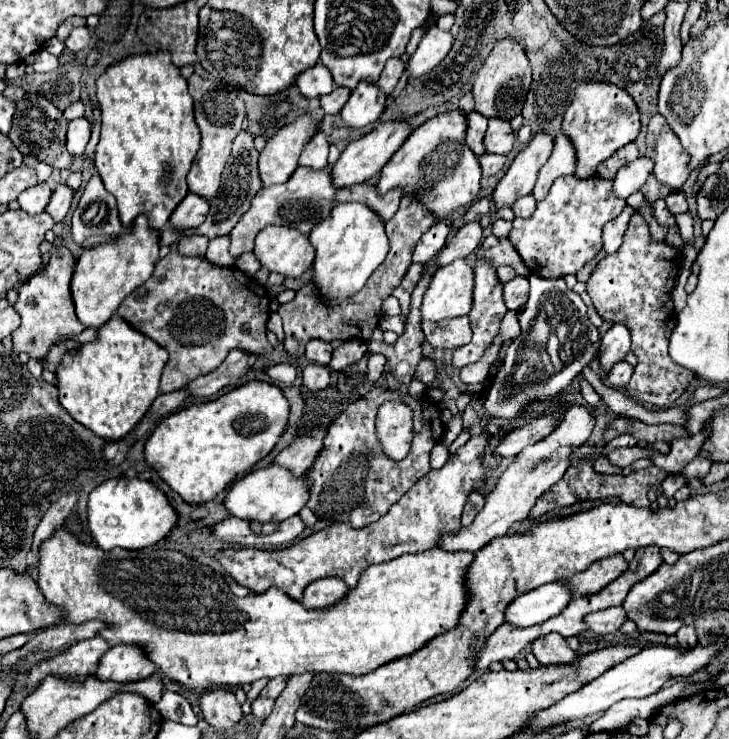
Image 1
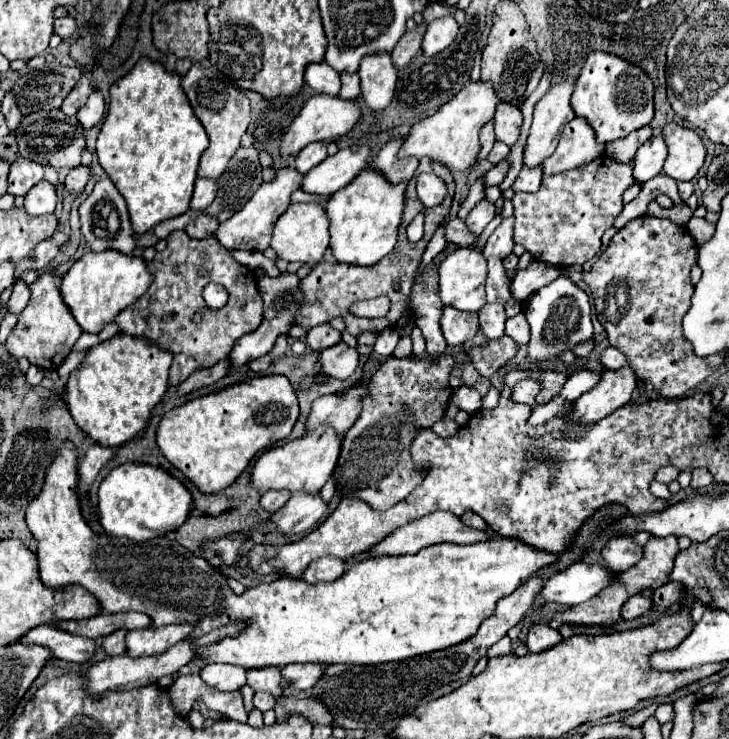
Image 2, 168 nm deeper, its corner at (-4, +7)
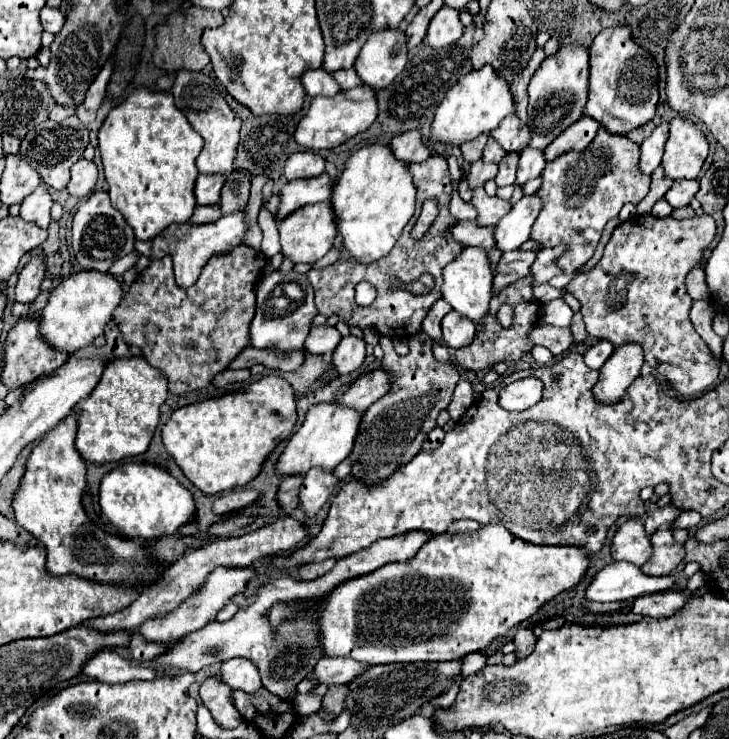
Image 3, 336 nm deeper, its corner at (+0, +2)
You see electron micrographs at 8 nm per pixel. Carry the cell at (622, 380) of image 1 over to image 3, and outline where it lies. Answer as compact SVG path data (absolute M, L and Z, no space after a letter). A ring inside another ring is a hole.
M598 340L594 346L590 346L586 352L584 352L584 362L594 368L594 370L600 370L602 364L610 358L610 354L614 352L614 346L608 342L608 340Z

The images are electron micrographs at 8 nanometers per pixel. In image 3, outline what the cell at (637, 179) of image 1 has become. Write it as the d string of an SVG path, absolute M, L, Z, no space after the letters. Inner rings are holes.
M662 122L654 128L654 132L644 140L644 144L640 146L640 170L644 174L652 174L660 162L662 162L662 154L664 154L664 144L668 140L668 132L670 132L670 124Z

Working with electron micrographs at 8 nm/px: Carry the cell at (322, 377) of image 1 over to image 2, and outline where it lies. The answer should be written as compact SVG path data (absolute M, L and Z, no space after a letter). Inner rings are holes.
M338 343L330 349L320 351L318 363L324 375L336 377L336 379L348 379L358 365L358 351L344 343Z

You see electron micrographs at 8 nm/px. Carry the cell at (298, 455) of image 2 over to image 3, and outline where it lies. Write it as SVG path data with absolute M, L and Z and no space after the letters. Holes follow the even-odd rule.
M336 402L314 404L306 412L306 418L304 418L300 430L288 442L284 454L280 456L280 462L278 462L276 470L282 476L306 474L314 466L322 466L326 470L334 470L352 452L356 430L360 426L360 418L362 418L362 414L358 410L340 406Z

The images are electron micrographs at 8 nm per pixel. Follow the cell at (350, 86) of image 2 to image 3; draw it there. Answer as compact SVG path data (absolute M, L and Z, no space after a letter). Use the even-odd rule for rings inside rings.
M354 68L336 70L336 72L334 72L334 78L336 78L336 82L342 86L342 90L350 90L350 88L356 88L356 86L362 84L360 78L358 78L358 74L354 72Z

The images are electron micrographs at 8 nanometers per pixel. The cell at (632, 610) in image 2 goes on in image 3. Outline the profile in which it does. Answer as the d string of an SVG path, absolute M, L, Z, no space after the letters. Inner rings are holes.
M676 590L640 596L632 604L632 612L640 616L650 616L650 618L668 618L680 612L688 604L688 598L690 596L684 596L682 592L676 592Z

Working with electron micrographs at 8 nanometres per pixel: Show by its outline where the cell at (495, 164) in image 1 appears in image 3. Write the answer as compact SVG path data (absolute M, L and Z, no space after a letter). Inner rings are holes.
M488 138L488 144L486 144L486 148L484 148L484 154L482 154L482 160L484 162L500 162L502 158L504 158L504 148L500 146L500 144L496 144L496 140L494 138Z

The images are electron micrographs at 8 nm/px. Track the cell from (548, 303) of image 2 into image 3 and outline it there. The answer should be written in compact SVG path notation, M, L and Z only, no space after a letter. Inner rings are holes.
M560 298L560 300L552 300L548 304L542 304L540 308L540 320L538 324L552 324L552 326L560 326L560 328L570 328L572 322L572 308Z

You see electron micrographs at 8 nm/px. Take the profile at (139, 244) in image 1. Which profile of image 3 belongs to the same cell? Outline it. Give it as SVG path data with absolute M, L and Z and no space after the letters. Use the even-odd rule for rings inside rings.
M80 270L64 278L52 290L48 304L40 314L40 334L54 350L74 354L76 350L90 346L96 336L104 334L104 328L112 318L114 308L120 304L120 298L122 284L114 276L94 270Z

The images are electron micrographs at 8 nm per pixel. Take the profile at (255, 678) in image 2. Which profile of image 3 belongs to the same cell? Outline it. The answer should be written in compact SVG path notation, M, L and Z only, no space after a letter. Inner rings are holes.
M232 658L232 660L222 662L220 676L222 676L224 684L228 684L230 688L236 688L236 690L256 692L258 688L262 688L256 666L246 658Z

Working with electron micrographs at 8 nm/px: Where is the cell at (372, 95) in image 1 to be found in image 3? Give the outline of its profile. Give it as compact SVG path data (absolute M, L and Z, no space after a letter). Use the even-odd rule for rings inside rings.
M376 30L362 46L354 70L364 84L374 90L386 88L406 66L408 48L405 33L396 30Z

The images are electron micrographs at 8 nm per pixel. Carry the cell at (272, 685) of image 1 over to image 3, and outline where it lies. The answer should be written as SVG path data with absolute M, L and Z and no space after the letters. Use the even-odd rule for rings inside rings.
M324 656L314 668L314 678L322 684L348 684L348 682L352 682L352 678L358 678L368 668L370 668L370 664L356 662L354 658Z

